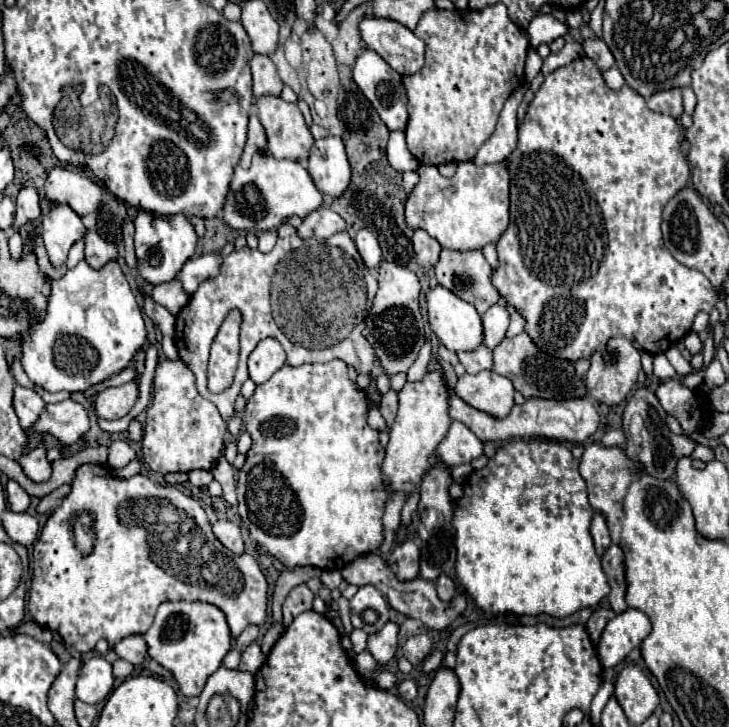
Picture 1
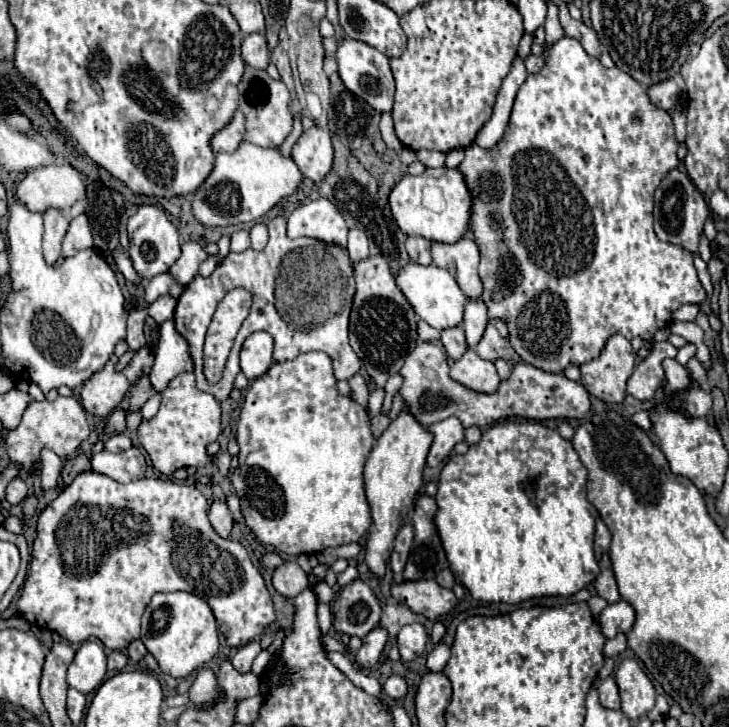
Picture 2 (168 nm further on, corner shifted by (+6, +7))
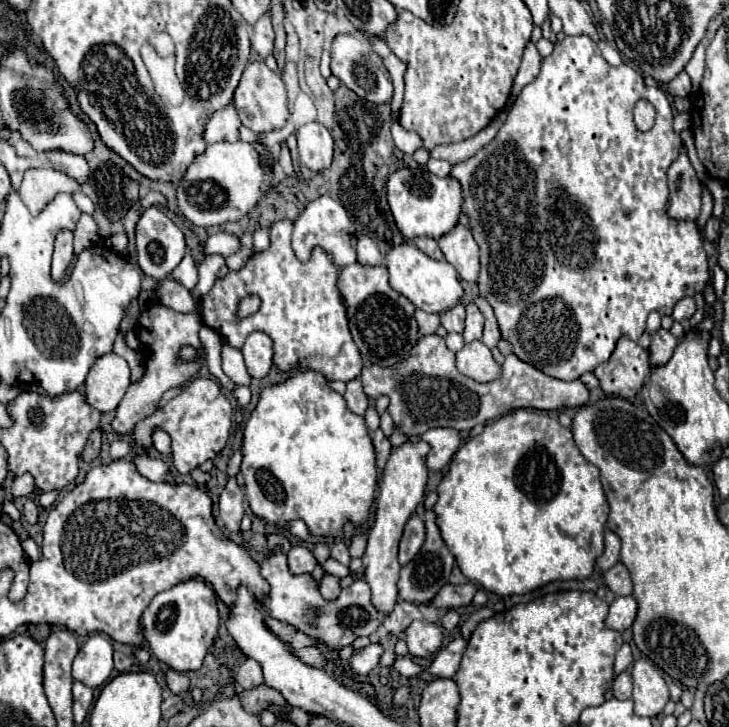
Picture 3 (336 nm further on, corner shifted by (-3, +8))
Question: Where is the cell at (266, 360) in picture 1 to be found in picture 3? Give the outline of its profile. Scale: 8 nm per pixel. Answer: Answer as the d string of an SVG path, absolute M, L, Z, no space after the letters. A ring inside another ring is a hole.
M265 332L249 334L241 352L253 378L265 378L269 374L273 366L273 340Z

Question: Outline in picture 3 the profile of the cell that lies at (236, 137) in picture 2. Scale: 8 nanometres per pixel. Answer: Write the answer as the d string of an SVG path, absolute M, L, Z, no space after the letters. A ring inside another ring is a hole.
M225 106L223 110L215 112L209 118L207 128L205 128L205 140L207 140L207 144L215 144L221 140L237 142L239 140L239 128L241 128L241 120L239 120L235 106Z

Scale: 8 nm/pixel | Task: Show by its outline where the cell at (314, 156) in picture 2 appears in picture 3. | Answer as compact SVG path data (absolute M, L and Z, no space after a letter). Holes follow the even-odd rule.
M311 122L299 128L297 132L299 140L299 162L301 166L321 172L331 166L333 160L333 136L331 132L319 124Z

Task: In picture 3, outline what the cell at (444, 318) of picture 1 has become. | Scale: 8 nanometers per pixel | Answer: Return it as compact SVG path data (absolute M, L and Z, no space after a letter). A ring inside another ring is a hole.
M399 244L387 252L387 270L389 284L403 296L407 296L419 310L429 314L441 314L461 302L465 290L459 282L457 270L447 260L433 260L423 254L417 246Z

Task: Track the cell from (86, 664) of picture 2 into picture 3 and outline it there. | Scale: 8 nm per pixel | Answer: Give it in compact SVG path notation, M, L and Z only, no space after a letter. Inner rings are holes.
M93 634L81 646L73 660L73 678L89 688L97 688L109 680L113 672L113 646L101 636Z

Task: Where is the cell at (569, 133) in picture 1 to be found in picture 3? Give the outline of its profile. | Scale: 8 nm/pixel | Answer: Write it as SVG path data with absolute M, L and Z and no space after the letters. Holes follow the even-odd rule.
M565 36L555 44L551 56L543 58L539 76L523 88L519 98L515 100L511 112L507 114L505 124L497 132L497 136L483 146L475 156L463 160L451 168L451 176L457 178L463 186L463 214L471 220L471 232L475 242L481 248L481 274L479 274L479 294L493 306L501 336L513 344L515 354L535 366L537 370L559 378L559 380L577 380L585 372L593 372L595 366L609 360L615 350L615 342L621 336L631 340L639 340L645 332L645 320L649 312L659 312L661 316L669 316L675 304L681 298L693 298L697 292L705 292L711 274L707 266L707 256L703 250L703 236L695 222L671 222L667 218L667 168L677 160L681 152L681 138L673 130L673 110L667 94L659 88L649 88L643 82L643 76L633 70L629 64L621 64L613 68L603 58L599 46L587 36ZM637 100L649 100L657 110L655 126L649 132L639 132L633 122L633 106Z

